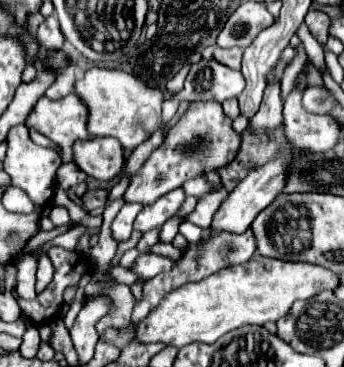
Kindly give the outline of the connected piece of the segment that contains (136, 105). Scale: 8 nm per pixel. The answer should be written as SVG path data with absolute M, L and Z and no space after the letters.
M185 64L181 70L166 82L164 88L150 86L146 80L142 80L136 74L128 74L122 70L108 70L108 68L90 68L82 80L76 82L76 92L82 96L90 110L90 120L88 120L88 132L92 136L104 138L112 136L118 138L124 150L132 152L138 144L146 142L156 130L162 128L162 102L166 100L168 94L176 94L183 88L184 81L190 65Z

